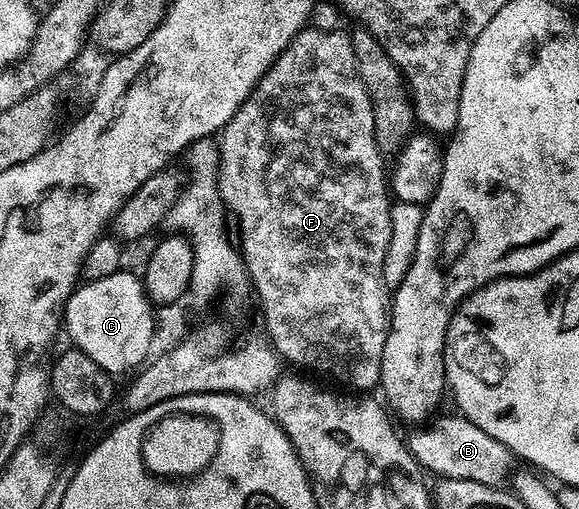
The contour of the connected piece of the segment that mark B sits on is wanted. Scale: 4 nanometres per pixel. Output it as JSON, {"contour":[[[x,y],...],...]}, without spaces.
{"contour":[[[458,413],[453,414],[446,415],[443,419],[434,419],[427,427],[415,426],[418,428],[411,433],[410,439],[408,435],[408,446],[418,466],[431,476],[438,475],[442,479],[463,479],[498,487],[506,466],[512,462],[510,452],[504,445],[500,445],[500,441],[488,437],[484,429],[472,425],[470,419]]]}

